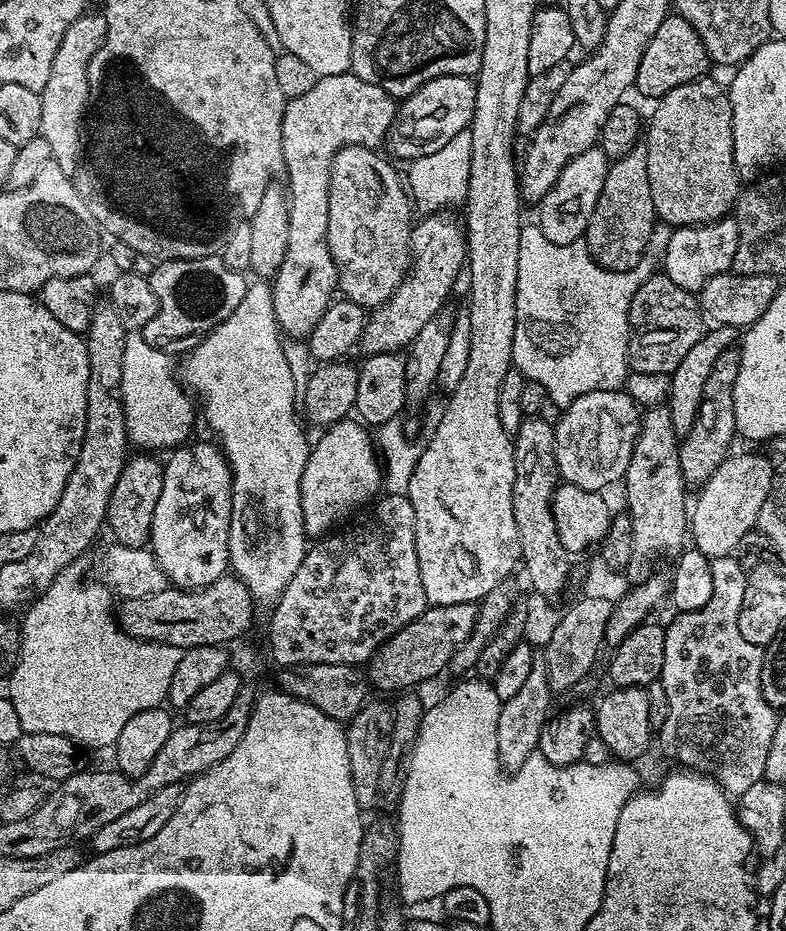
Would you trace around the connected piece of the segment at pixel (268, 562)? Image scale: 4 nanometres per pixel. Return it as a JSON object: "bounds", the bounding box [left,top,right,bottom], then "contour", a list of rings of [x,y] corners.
{"bounds":[178,282,310,602],"contour":[[[264,282],[249,283],[238,310],[230,314],[220,325],[207,333],[200,344],[184,361],[179,361],[178,376],[189,393],[204,396],[202,420],[212,427],[219,447],[228,457],[232,469],[232,513],[230,514],[230,538],[228,562],[237,580],[250,590],[253,601],[275,602],[286,590],[294,570],[302,566],[306,551],[306,533],[302,518],[300,482],[306,468],[310,440],[304,437],[296,421],[294,408],[294,381],[290,376],[289,363],[283,353],[285,341],[276,326],[272,306],[272,292]]]}

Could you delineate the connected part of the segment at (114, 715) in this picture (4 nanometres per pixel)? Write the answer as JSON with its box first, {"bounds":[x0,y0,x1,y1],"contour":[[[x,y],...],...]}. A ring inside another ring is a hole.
{"bounds":[6,570,181,748],"contour":[[[65,570],[52,583],[48,594],[52,596],[43,597],[45,605],[29,603],[23,613],[24,628],[22,624],[19,629],[20,655],[7,677],[6,695],[14,710],[18,710],[18,722],[22,722],[24,733],[64,735],[84,748],[104,748],[107,744],[109,747],[115,745],[118,734],[122,734],[122,726],[126,726],[138,710],[159,708],[167,701],[181,649],[126,635],[114,615],[113,593],[107,587],[97,585],[89,604],[72,604],[72,596],[79,594],[80,584],[72,570]]]}

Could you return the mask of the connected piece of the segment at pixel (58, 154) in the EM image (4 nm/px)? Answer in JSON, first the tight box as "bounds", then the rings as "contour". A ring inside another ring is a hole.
{"bounds":[40,10,108,174],"contour":[[[86,10],[66,30],[62,43],[58,45],[58,54],[54,54],[54,63],[50,66],[50,78],[41,90],[42,122],[40,136],[50,142],[52,160],[69,174],[74,170],[84,122],[84,108],[88,104],[88,67],[94,54],[106,42],[108,27],[103,11]]]}

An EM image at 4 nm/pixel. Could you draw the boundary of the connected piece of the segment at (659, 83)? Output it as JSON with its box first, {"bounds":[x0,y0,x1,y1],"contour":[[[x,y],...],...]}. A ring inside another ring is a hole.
{"bounds":[635,14,710,98],"contour":[[[670,14],[658,26],[654,38],[646,46],[642,54],[642,62],[638,62],[635,91],[640,91],[644,96],[659,98],[674,90],[674,86],[682,86],[686,82],[696,80],[709,71],[710,61],[706,50],[702,46],[702,38],[698,38],[698,30],[686,18]]]}

